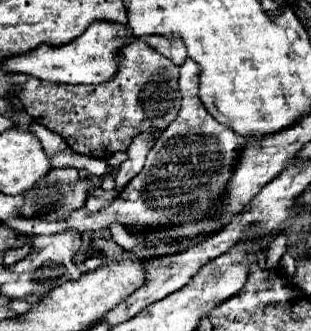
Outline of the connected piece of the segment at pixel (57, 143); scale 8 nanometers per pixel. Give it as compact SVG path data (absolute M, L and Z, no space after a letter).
M36 122L30 126L30 132L34 132L40 138L42 146L44 146L44 152L48 156L54 156L54 154L58 154L58 152L62 152L62 150L68 148L68 144L62 140L60 134L54 134L54 132L50 132L48 128L44 128L44 126L36 124Z

